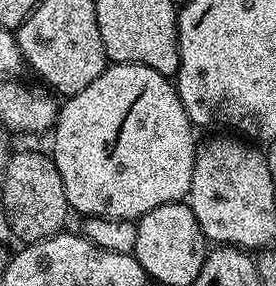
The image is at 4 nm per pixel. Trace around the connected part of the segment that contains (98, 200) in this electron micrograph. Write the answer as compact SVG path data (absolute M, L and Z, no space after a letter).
M110 63L88 89L80 89L80 93L69 96L58 108L58 122L52 128L54 135L54 151L52 158L56 169L60 169L60 181L64 181L64 193L70 203L71 212L82 214L82 217L95 215L105 219L133 219L142 218L144 213L152 213L152 209L160 209L160 205L183 202L189 196L192 185L192 165L194 164L194 152L196 150L196 138L194 139L195 124L191 123L188 113L178 96L178 88L167 76L162 75L156 69L139 63Z

